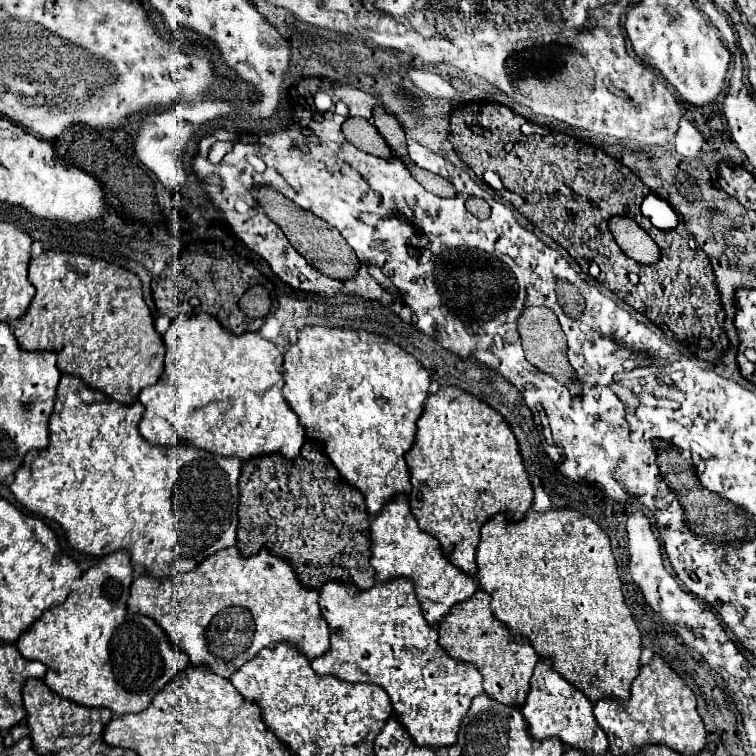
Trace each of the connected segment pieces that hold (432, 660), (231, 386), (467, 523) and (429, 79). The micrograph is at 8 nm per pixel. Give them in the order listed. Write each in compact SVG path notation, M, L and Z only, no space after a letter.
M395 578L377 582L367 592L345 584L325 584L319 594L321 614L331 632L331 650L311 662L315 674L379 684L391 698L393 716L417 746L433 750L453 746L471 700L483 692L481 674L475 666L453 660L437 644L437 630L423 618L413 584Z
M177 316L165 334L165 372L155 386L141 390L139 400L145 406L139 424L141 436L155 446L171 446L175 438L213 452L223 458L247 462L263 454L281 454L285 460L295 460L305 444L305 430L297 414L283 398L283 356L273 342L267 342L255 332L231 336L223 332L213 316Z
M441 386L437 394L429 396L425 412L417 420L415 444L407 452L405 462L413 484L409 504L419 528L437 538L445 558L469 576L477 574L475 552L481 542L481 526L495 514L507 514L513 522L519 522L533 506L533 488L527 480L519 446L509 424L499 412L459 388Z
M409 70L407 76L409 76L423 92L427 92L427 94L433 96L433 98L447 98L447 100L455 100L455 98L457 98L455 88L453 88L447 80L443 80L441 76L433 74L433 72Z

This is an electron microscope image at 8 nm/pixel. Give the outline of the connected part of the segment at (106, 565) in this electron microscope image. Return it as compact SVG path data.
M113 552L111 556L101 558L79 580L73 582L71 592L61 606L43 612L43 616L19 636L17 648L21 656L25 656L27 660L39 660L47 666L43 682L61 698L67 698L87 708L107 708L115 716L137 714L151 704L151 686L155 696L173 676L177 676L189 666L187 656L183 662L183 652L179 652L179 648L171 644L169 636L151 618L127 612L125 602L131 582L131 558L127 556L127 552Z

